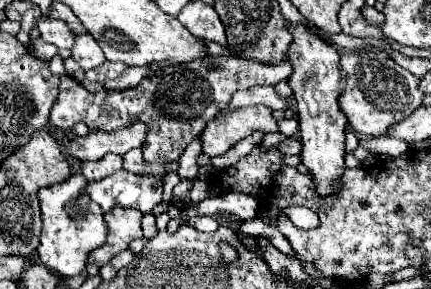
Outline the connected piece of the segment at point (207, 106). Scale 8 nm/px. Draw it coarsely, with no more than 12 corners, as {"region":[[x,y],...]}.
{"region":[[210,57],[98,93],[60,77],[50,123],[148,125],[142,157],[168,165],[228,107],[290,61]]}

